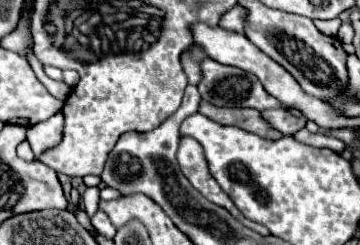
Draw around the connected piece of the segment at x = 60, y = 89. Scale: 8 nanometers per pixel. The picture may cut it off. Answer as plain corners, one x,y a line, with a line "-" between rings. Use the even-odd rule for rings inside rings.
29,52
29,58
27,58
33,66
33,71
38,78
38,80
47,88
49,93
55,98
65,101
69,96
69,87
62,81
56,81
49,78
43,71
42,66
40,65
37,58
33,56
33,52

